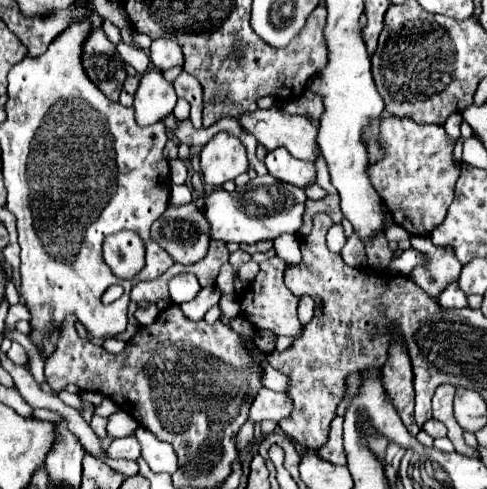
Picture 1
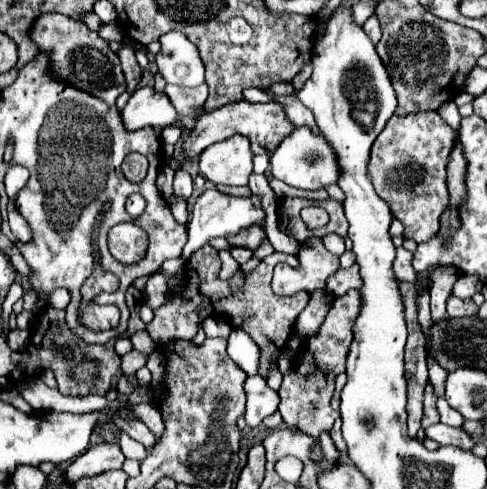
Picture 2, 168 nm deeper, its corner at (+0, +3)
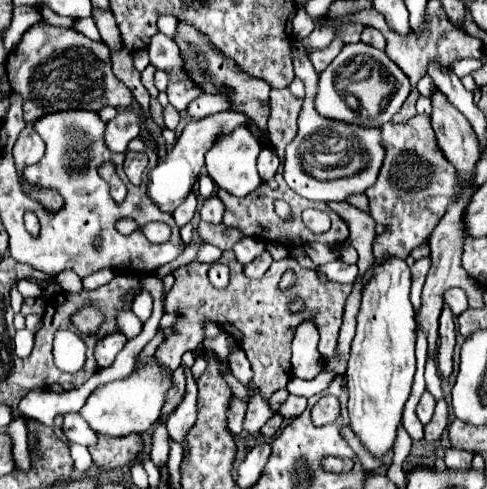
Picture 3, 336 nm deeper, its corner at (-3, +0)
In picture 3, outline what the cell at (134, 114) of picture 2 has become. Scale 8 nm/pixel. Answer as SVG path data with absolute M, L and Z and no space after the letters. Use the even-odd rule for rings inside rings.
M127 108L119 110L117 116L105 126L105 138L103 138L105 146L111 152L125 152L127 144L135 136L139 136L139 130L141 130L141 116Z

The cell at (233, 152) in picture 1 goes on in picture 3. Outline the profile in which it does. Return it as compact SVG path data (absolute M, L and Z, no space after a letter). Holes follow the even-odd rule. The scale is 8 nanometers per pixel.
M249 124L237 126L233 132L219 136L215 140L215 144L205 154L205 166L207 166L207 172L209 172L211 180L219 188L227 190L229 194L233 194L237 198L247 196L249 192L253 192L261 184L261 178L259 178L257 166L255 166L261 148L263 146L259 144L259 140L255 138L255 134L251 132L251 126Z

